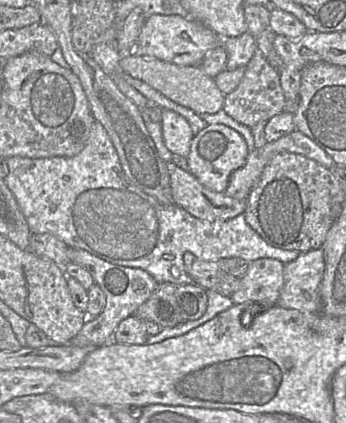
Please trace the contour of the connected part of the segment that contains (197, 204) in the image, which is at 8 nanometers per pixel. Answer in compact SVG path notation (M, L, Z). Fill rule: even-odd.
M167 162L173 204L195 218L221 221L244 214L247 199L235 199L225 192L214 192L204 187L188 171Z

